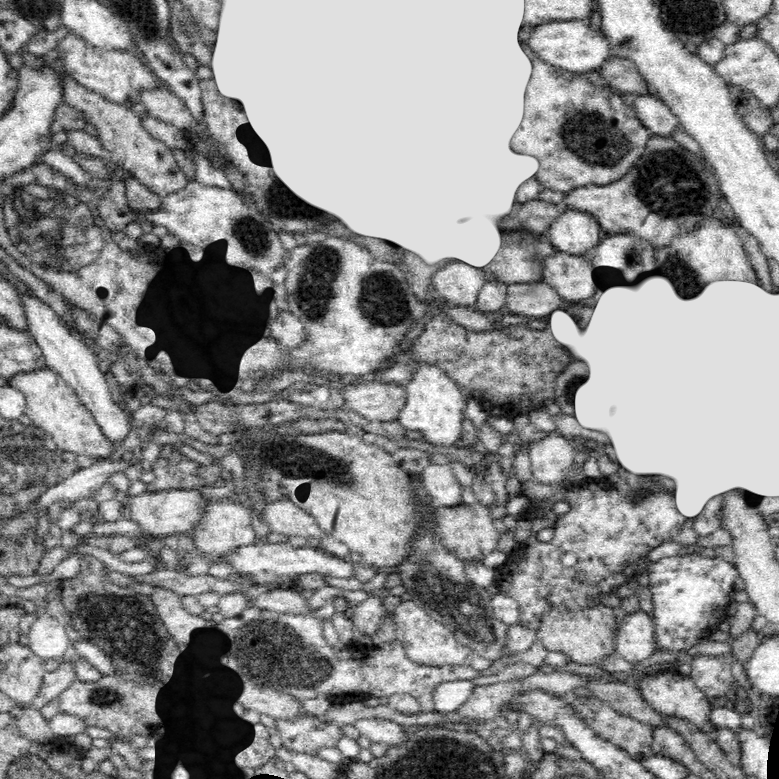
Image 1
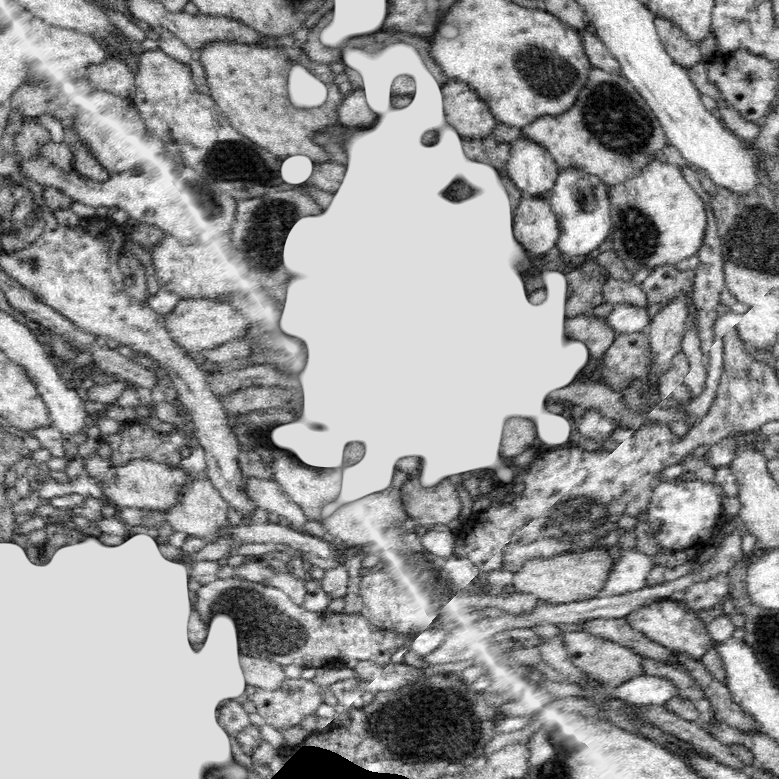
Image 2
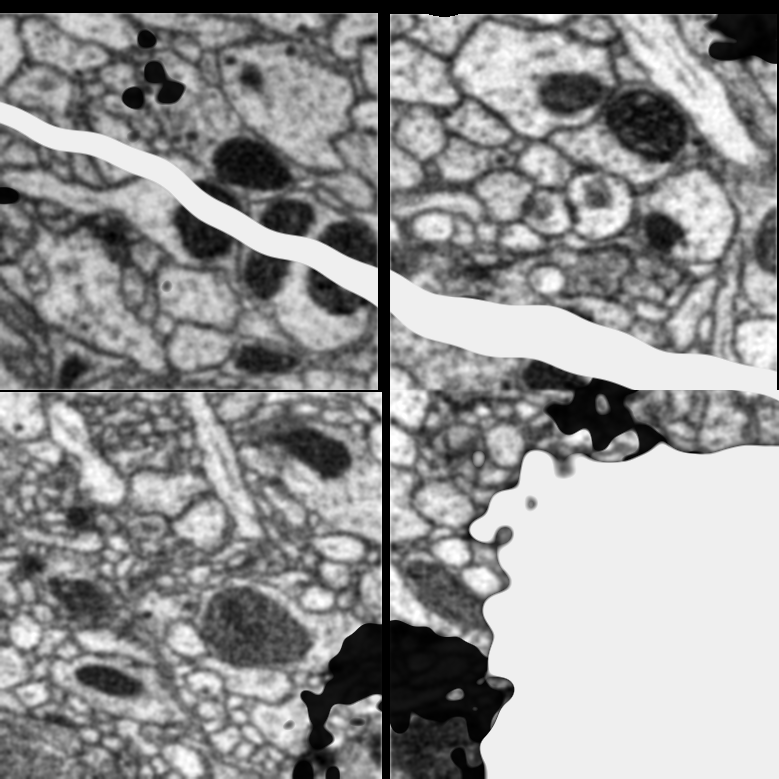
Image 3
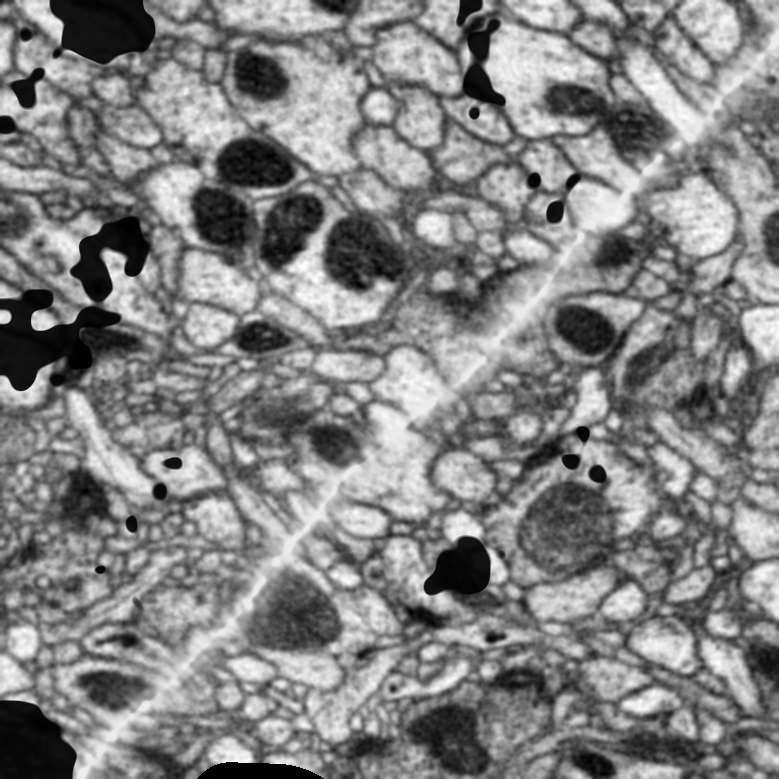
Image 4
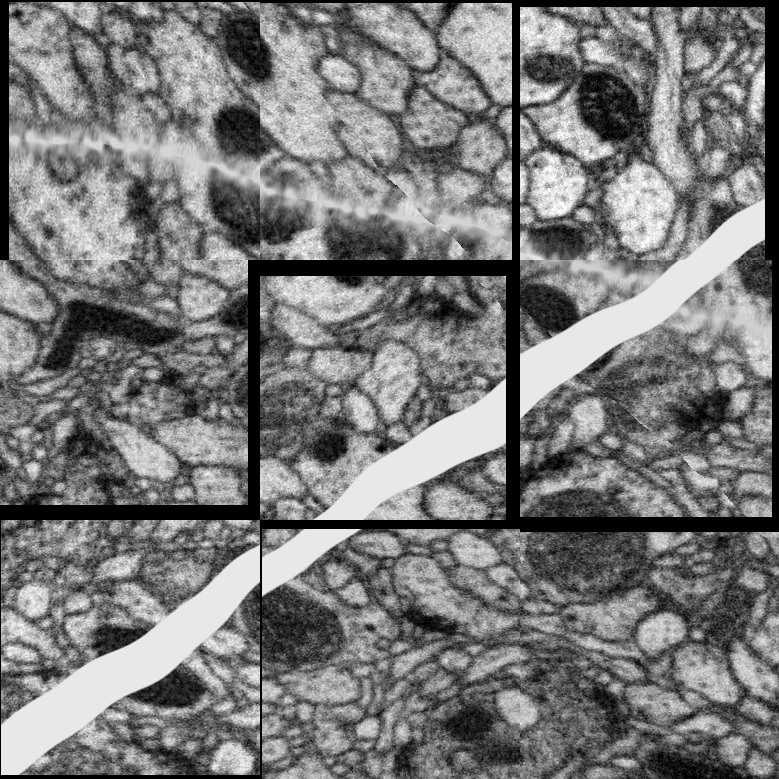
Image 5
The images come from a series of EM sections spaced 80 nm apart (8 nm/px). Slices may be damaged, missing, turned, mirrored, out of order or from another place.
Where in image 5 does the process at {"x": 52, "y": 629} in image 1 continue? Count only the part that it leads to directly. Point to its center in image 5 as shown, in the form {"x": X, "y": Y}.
{"x": 34, "y": 599}

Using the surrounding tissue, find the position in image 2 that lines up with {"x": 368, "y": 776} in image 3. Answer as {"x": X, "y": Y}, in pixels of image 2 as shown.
{"x": 376, "y": 747}

